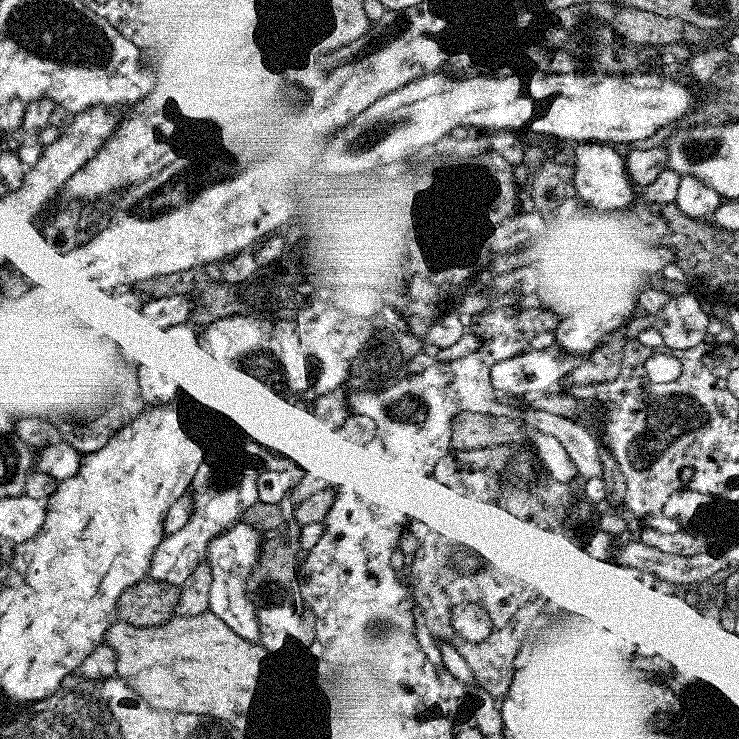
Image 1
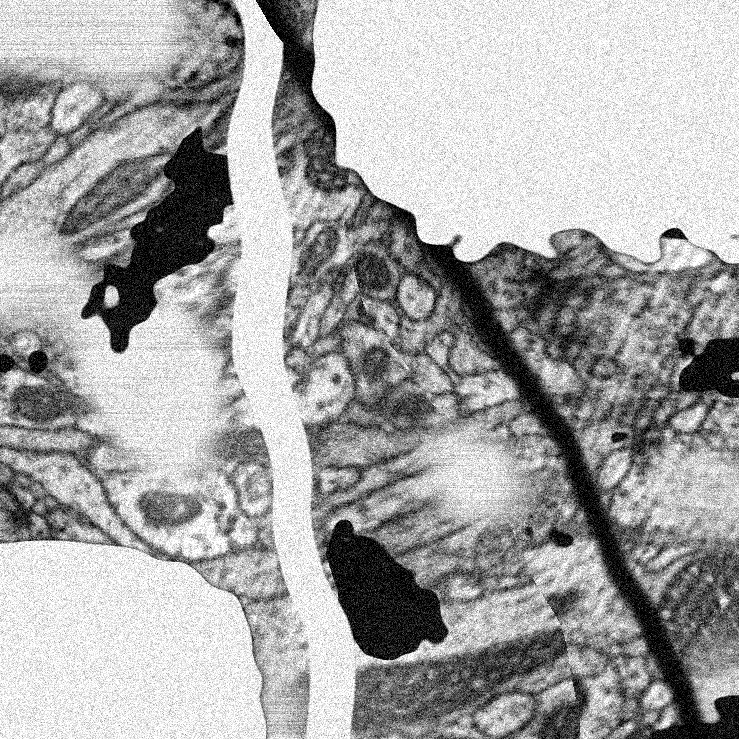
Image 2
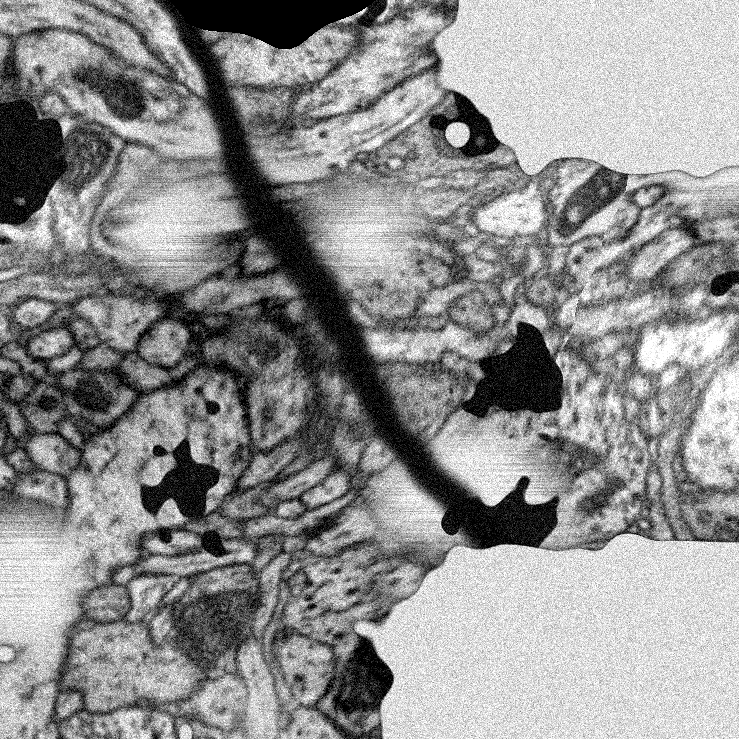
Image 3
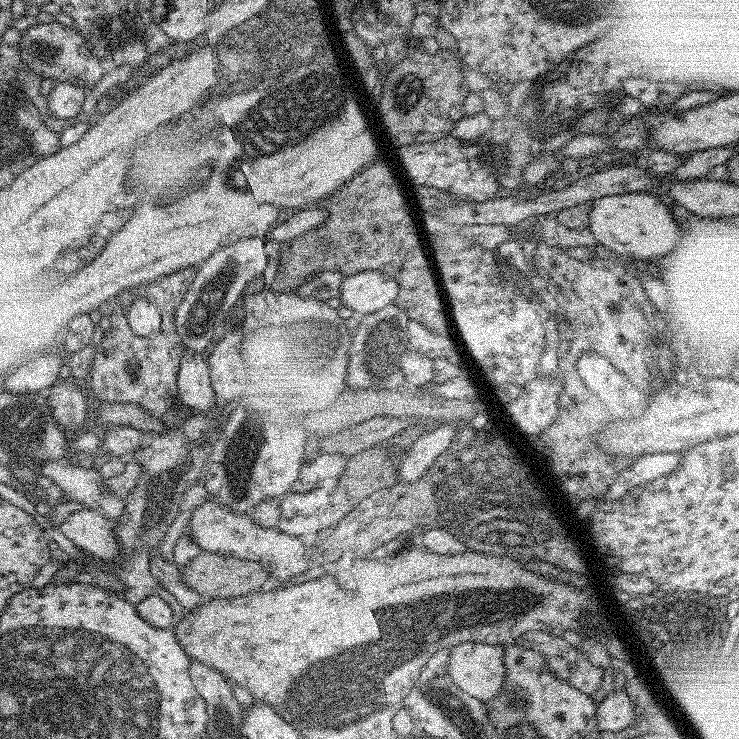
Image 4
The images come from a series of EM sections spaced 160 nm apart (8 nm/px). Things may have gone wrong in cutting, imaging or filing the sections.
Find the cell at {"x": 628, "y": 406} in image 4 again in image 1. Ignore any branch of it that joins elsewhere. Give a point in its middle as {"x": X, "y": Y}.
{"x": 655, "y": 428}

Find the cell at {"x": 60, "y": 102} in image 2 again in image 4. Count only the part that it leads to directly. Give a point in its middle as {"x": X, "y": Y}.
{"x": 65, "y": 102}

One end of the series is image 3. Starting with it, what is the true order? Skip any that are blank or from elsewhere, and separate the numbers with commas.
3, 1, 4, 2

